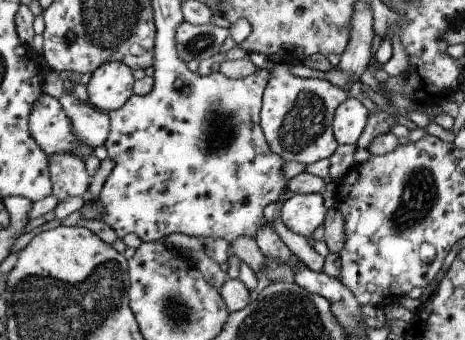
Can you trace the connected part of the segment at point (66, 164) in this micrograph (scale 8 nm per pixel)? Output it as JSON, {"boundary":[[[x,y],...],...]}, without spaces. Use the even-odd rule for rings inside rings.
{"boundary":[[[70,153],[50,156],[49,174],[59,204],[67,197],[86,195],[91,182],[84,161]]]}

